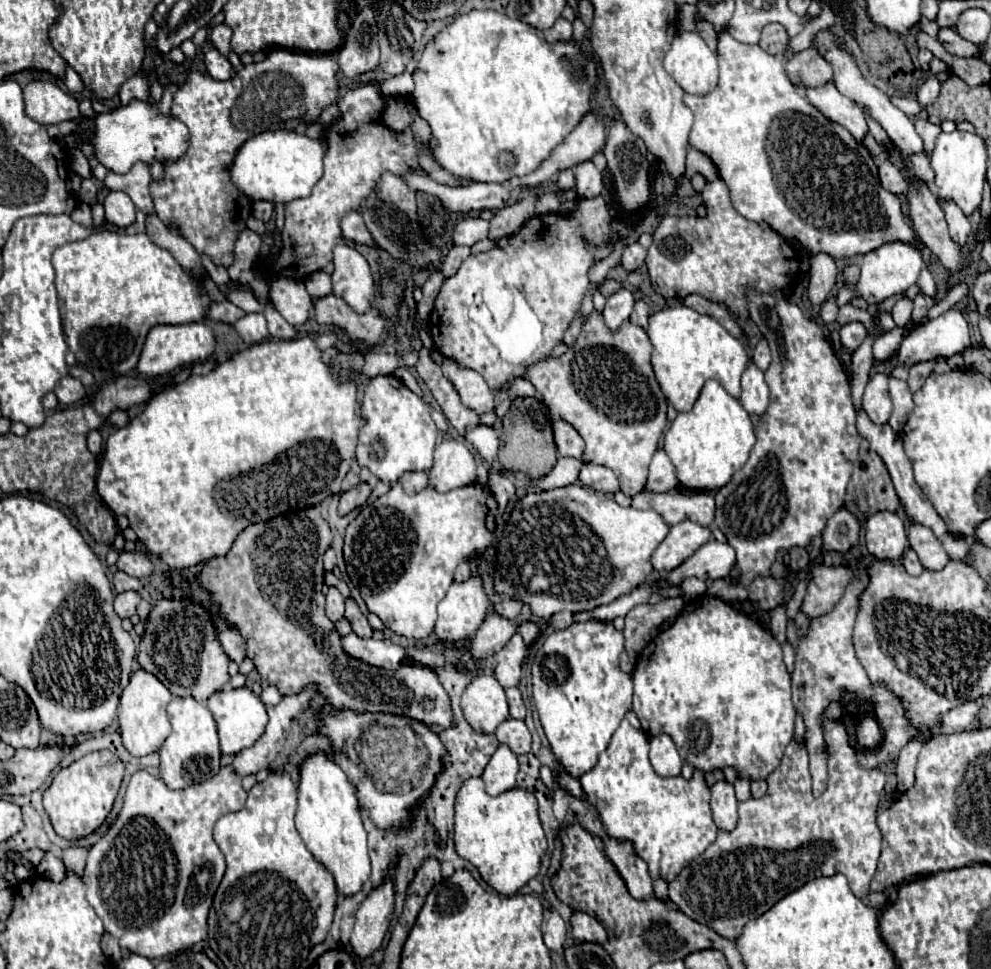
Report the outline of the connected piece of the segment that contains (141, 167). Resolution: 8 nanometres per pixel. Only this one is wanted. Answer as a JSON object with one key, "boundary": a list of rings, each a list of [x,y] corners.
{"boundary":[[[136,163],[128,173],[124,175],[116,175],[116,173],[108,173],[108,177],[104,179],[104,185],[112,191],[124,191],[126,195],[130,195],[130,199],[134,201],[136,209],[140,209],[144,215],[152,215],[154,213],[154,203],[152,203],[152,195],[150,195],[150,171],[144,163]]]}

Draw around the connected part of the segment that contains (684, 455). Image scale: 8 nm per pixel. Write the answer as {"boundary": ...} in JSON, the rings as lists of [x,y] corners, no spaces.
{"boundary":[[[710,379],[704,383],[692,411],[680,413],[664,435],[664,451],[672,459],[678,481],[690,489],[714,491],[724,487],[732,475],[746,463],[748,453],[756,441],[754,425],[740,401],[724,391],[724,387]]]}

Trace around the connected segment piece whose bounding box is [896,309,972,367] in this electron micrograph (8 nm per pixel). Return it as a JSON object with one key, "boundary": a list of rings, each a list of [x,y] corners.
{"boundary":[[[950,309],[950,311],[942,313],[942,315],[936,317],[936,319],[930,319],[930,321],[926,321],[926,323],[920,323],[920,325],[912,327],[912,329],[904,335],[904,339],[902,339],[902,343],[900,343],[898,351],[896,351],[896,355],[898,355],[898,363],[910,367],[910,365],[914,365],[914,363],[934,359],[934,357],[938,357],[938,355],[950,357],[950,355],[954,355],[954,353],[960,353],[960,351],[962,351],[964,347],[968,347],[968,345],[972,345],[972,341],[970,341],[970,325],[966,323],[966,319],[962,317],[960,311]]]}

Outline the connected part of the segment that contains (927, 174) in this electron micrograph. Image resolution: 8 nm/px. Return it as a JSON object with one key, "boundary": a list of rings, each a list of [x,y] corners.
{"boundary":[[[916,153],[910,155],[910,163],[912,163],[912,171],[916,177],[920,177],[922,181],[926,181],[928,185],[934,183],[934,171],[930,167],[930,159],[926,153]]]}

